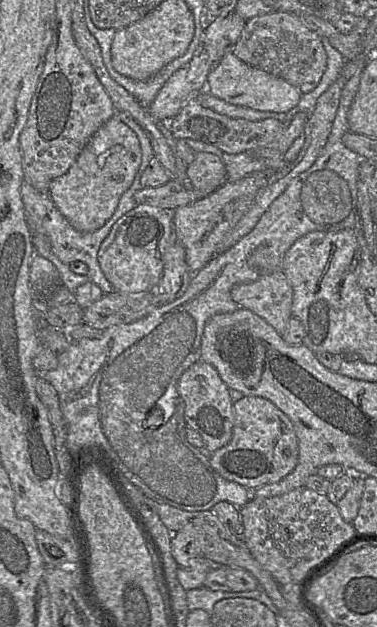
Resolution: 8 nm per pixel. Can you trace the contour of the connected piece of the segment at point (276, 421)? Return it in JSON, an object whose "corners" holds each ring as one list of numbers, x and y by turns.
{"corners":[[243,396,233,402,234,423,230,441,209,455,210,464,222,477,247,489,276,483,291,473,299,459,299,442,289,417,268,399]]}

